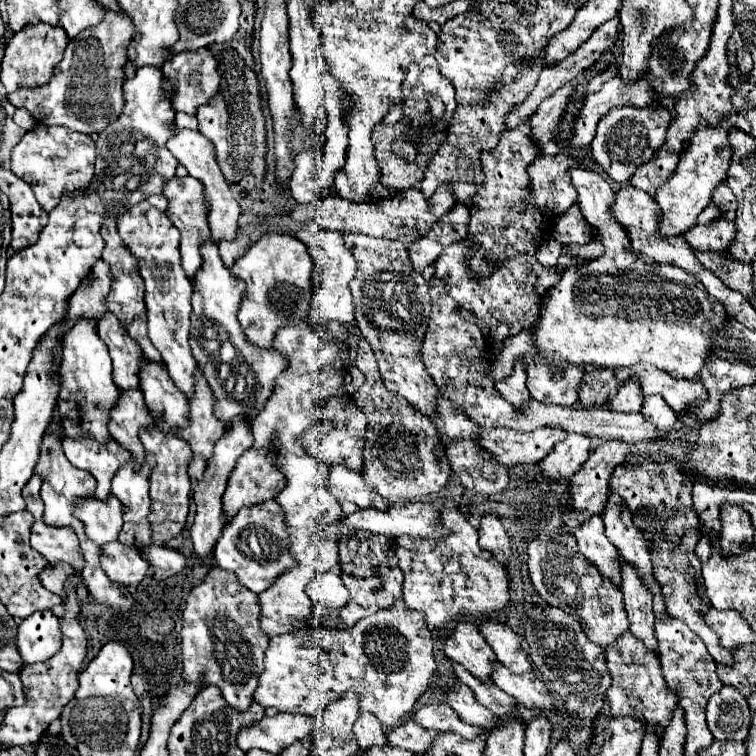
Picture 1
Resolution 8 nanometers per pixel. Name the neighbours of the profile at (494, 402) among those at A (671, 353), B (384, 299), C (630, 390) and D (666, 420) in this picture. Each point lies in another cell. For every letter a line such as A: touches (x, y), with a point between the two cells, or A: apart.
A: touches (488, 370)
B: touches (420, 348)
C: touches (621, 411)
D: touches (651, 422)

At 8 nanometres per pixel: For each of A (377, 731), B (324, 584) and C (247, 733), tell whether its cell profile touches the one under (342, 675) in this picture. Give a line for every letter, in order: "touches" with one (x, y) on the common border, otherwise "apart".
A: touches (375, 716)
B: touches (331, 628)
C: touches (301, 713)

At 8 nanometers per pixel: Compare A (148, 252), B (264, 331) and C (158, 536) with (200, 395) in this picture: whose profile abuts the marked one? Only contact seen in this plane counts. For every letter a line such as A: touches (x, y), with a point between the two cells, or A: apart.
A: touches (193, 382)
B: apart
C: touches (187, 443)

